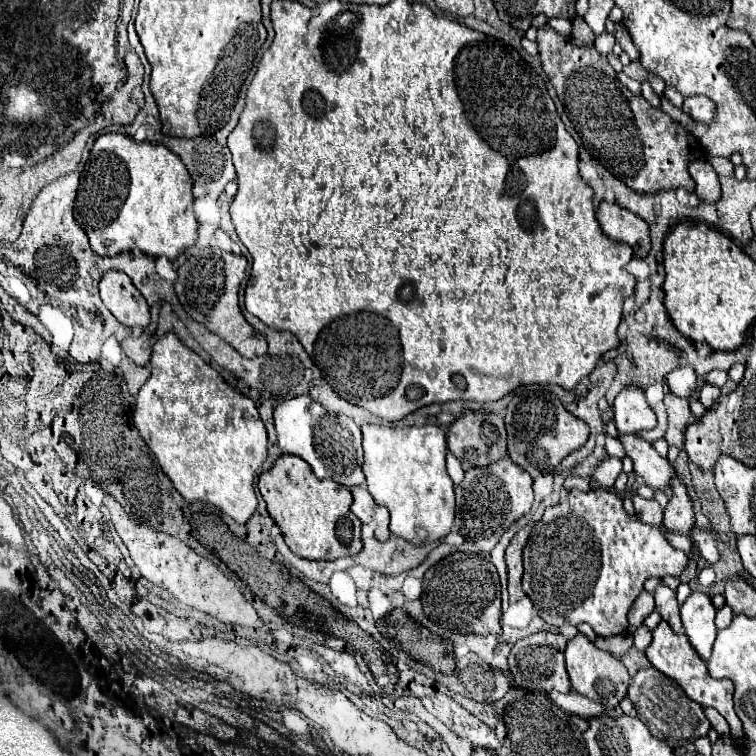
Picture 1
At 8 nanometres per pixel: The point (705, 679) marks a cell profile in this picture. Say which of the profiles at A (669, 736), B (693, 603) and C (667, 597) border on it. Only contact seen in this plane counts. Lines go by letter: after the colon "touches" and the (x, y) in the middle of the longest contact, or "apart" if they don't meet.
A: touches (677, 685)
B: touches (694, 649)
C: touches (671, 627)

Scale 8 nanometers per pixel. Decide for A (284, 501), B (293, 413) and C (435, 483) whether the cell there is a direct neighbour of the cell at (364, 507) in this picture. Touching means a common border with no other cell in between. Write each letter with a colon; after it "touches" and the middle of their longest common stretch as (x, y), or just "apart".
A: touches (351, 506)
B: touches (358, 485)
C: touches (382, 506)

